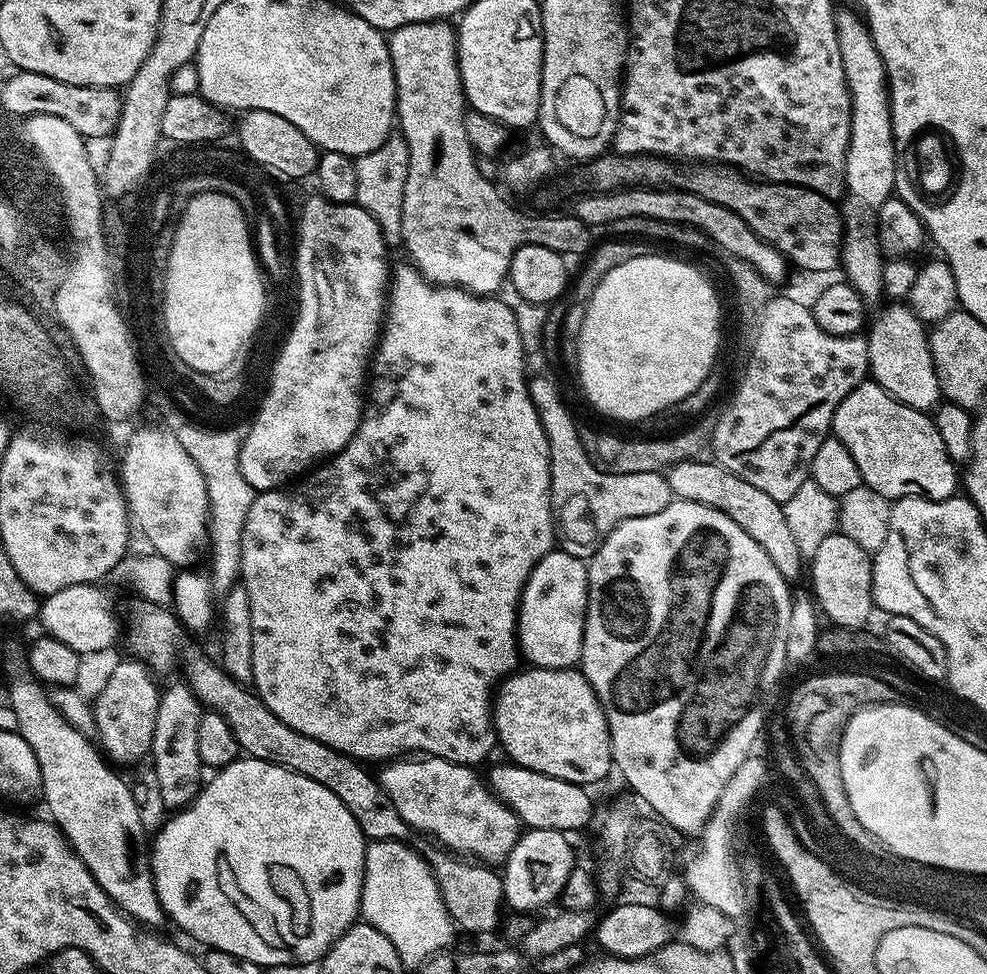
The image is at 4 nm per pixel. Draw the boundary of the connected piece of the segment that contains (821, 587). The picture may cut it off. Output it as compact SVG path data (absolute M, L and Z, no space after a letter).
M833 534L823 539L817 552L810 558L812 588L819 611L828 615L838 628L864 628L868 615L874 612L872 602L873 557L854 538Z

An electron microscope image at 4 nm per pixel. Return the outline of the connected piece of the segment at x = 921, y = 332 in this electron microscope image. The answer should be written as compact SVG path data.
M888 302L873 320L871 317L866 328L871 379L884 387L898 402L917 408L922 413L935 409L942 400L938 374L934 374L934 358L930 354L928 333L926 325L904 302Z

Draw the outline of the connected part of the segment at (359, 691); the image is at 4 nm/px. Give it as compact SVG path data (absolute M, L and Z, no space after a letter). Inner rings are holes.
M404 262L397 272L395 269L390 276L390 291L386 296L386 315L376 351L370 361L370 375L366 380L366 399L362 404L360 425L354 438L350 438L350 442L341 452L337 452L335 456L323 461L319 467L309 471L303 478L297 479L291 486L272 488L269 492L257 494L250 506L250 514L246 514L246 526L242 538L240 580L246 594L250 594L250 622L254 622L254 670L251 678L254 691L271 712L278 714L278 718L282 718L282 722L286 722L286 726L290 726L310 738L318 738L318 742L326 742L326 746L344 752L347 756L353 756L355 760L361 762L369 762L368 760L391 762L405 754L423 754L437 756L455 764L480 766L480 763L491 754L492 747L495 749L498 744L496 733L492 727L494 689L505 676L517 671L519 664L516 663L521 663L522 653L516 634L516 614L520 607L520 596L524 593L524 584L536 563L547 552L553 551L554 521L552 518L552 475L550 474L548 439L538 410L530 398L528 380L526 375L524 376L526 353L522 338L519 337L513 305L511 303L503 304L502 301L496 299L500 298L495 295L478 296L475 292L467 292L466 289L459 286L431 283L408 262Z

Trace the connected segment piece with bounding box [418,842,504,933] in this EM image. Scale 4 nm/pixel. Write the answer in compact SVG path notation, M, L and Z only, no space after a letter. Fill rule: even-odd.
M435 843L419 845L418 851L424 861L430 866L430 870L436 879L436 885L440 887L444 908L450 914L452 923L461 933L464 932L492 932L500 924L500 908L504 904L504 882L501 873L495 867L479 863L471 858L457 856L455 852L449 852L443 846Z

